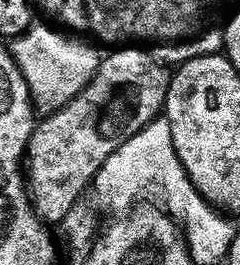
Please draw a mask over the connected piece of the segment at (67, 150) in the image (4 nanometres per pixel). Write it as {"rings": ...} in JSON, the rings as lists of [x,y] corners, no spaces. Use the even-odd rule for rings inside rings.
{"rings":[[[118,46],[101,57],[98,69],[87,84],[71,100],[55,112],[43,115],[35,123],[30,134],[30,145],[24,157],[24,175],[35,212],[47,225],[54,226],[75,211],[74,203],[82,191],[91,187],[100,166],[132,134],[136,134],[148,122],[159,119],[166,107],[166,91],[170,85],[171,69],[154,58],[153,51],[142,46]]]}

